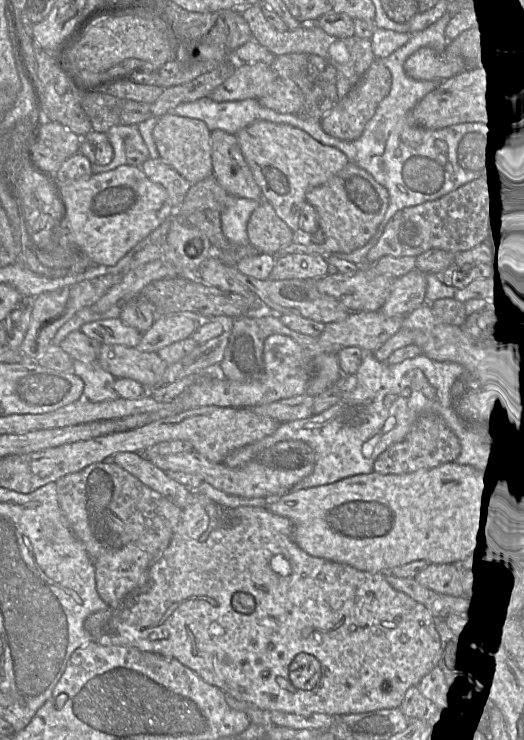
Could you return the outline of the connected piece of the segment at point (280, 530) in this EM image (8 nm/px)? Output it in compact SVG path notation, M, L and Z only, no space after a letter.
M193 490L191 491L190 502L186 505L186 507L181 510L180 520L175 528L169 546L163 552L161 557L149 566L140 584L138 584L138 586L123 599L119 606L115 608L108 607L104 610L97 611L88 616L84 621L84 628L92 637L93 642L101 645L133 647L142 651L148 651L165 657L175 658L180 663L197 673L206 683L219 688L224 693L231 695L237 700L250 703L266 712L279 711L287 714L295 714L301 716L309 716L312 714L327 714L330 716L340 716L346 714L367 713L380 709L394 709L400 707L407 690L412 686L418 686L422 678L427 673L429 673L436 665L438 665L440 636L435 625L436 618L424 605L415 601L405 593L395 590L386 580L386 573L364 572L346 564L340 564L328 561L323 558L313 557L298 547L298 545L293 541L292 533L293 524L291 523L291 521L286 517L282 517L270 512L266 507L228 507L219 504L211 498Z

